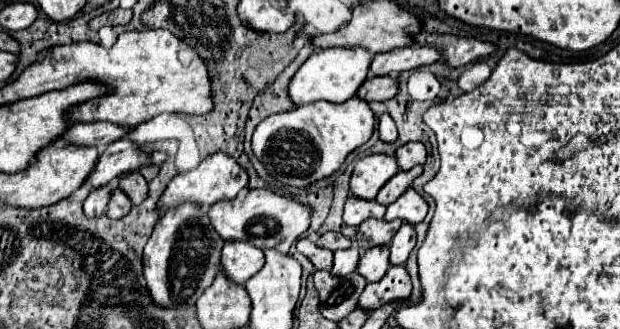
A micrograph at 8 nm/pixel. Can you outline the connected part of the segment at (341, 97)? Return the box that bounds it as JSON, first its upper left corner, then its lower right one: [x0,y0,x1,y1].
[290,48,372,106]

